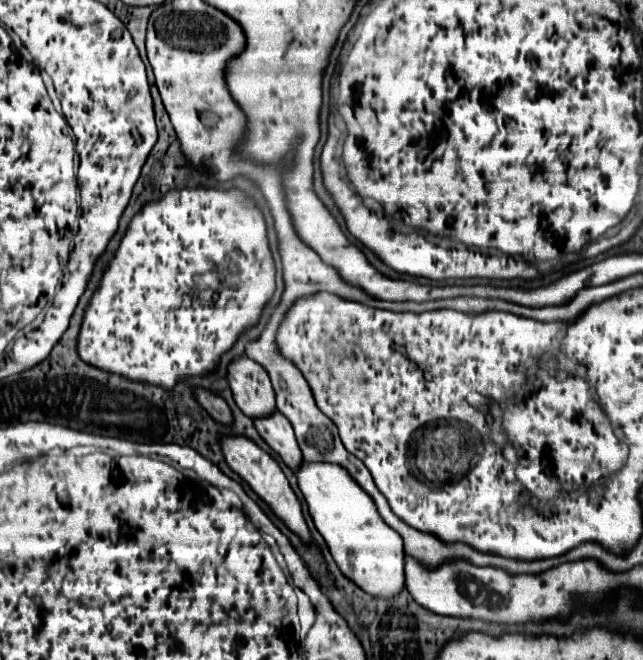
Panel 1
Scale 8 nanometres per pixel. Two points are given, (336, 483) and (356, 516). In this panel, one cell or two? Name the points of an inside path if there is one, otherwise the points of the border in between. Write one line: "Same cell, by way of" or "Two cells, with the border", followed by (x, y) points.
Same cell, by way of (340, 500)

